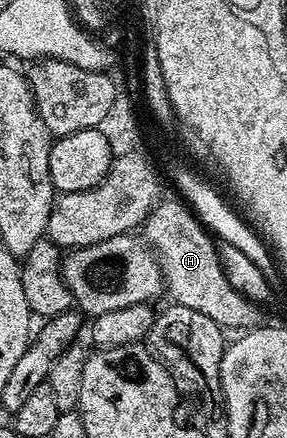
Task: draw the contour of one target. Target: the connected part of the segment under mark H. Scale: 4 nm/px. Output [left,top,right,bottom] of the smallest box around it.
[142,199,261,331]

